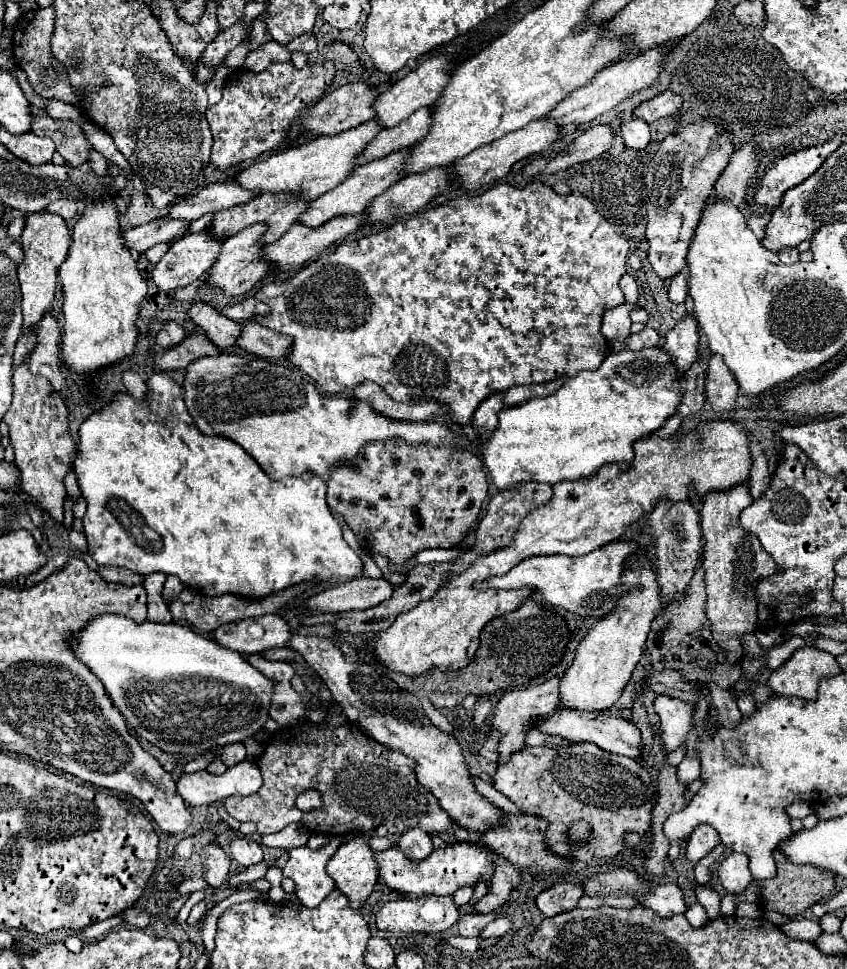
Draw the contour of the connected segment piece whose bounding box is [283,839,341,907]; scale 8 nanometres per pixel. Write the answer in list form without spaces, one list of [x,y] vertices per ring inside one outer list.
[[[331,839],[317,851],[309,847],[289,851],[289,863],[283,867],[283,875],[295,881],[295,895],[305,907],[317,907],[333,891],[335,883],[327,873],[327,863],[339,845],[341,839]]]

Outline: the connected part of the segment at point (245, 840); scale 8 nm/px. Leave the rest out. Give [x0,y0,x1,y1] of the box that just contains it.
[229,835,263,867]

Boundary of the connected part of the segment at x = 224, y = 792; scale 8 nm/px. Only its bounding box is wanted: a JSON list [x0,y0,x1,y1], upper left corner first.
[177,761,259,807]

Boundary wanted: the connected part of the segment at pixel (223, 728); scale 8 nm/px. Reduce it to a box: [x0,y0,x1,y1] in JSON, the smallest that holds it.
[73,615,275,761]

